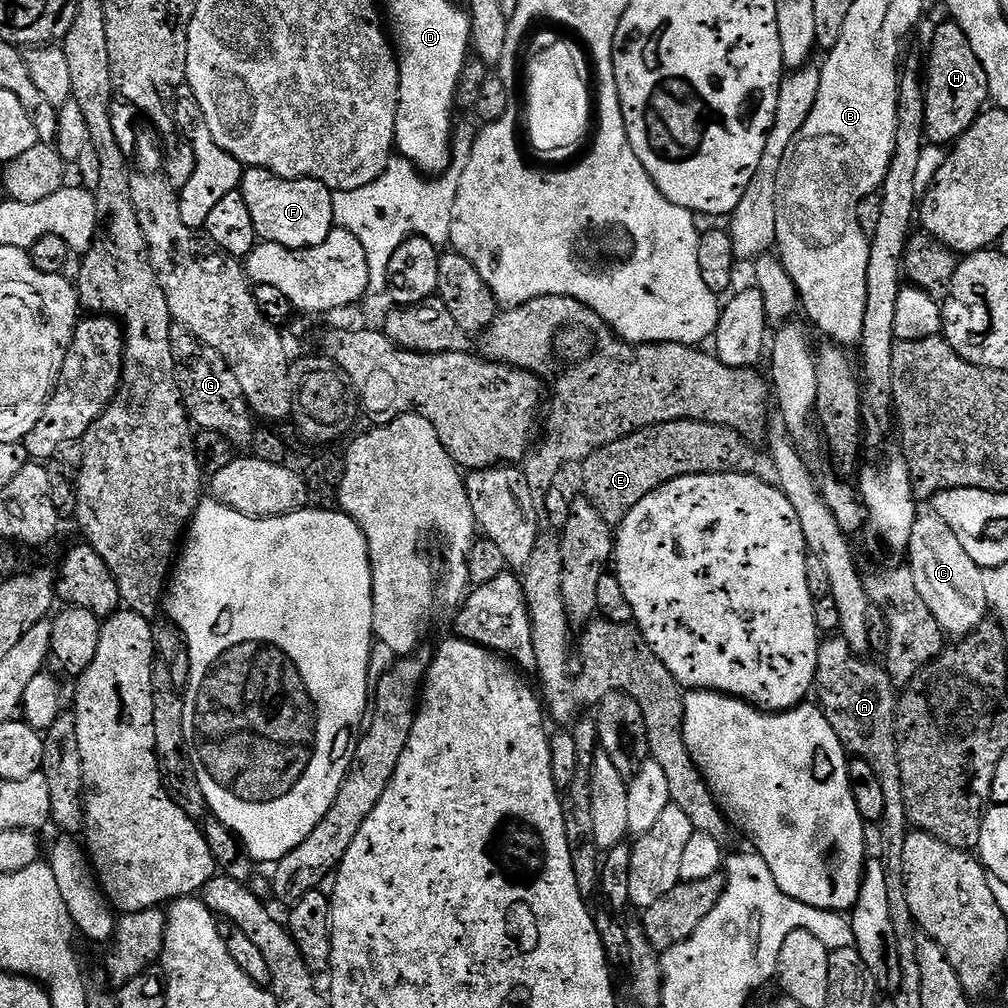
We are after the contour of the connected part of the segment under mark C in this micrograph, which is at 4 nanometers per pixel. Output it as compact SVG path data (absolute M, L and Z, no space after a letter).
M934 514L917 515L914 530L910 530L910 542L906 549L906 567L914 574L918 594L930 606L930 614L938 618L938 626L952 638L971 634L989 615L986 602L984 569L977 566L974 558L958 542L954 530Z

